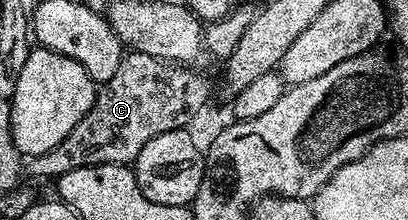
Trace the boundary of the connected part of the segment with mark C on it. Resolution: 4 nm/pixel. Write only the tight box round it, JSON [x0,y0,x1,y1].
[26,53,210,181]

